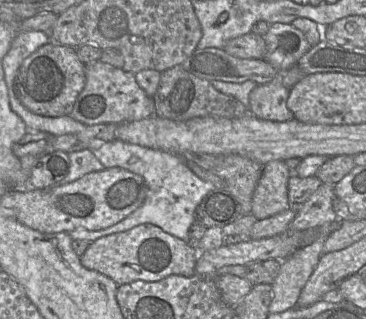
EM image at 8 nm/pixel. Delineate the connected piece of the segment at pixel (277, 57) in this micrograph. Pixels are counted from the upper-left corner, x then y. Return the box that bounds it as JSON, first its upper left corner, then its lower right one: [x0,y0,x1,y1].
[263,24,311,71]

